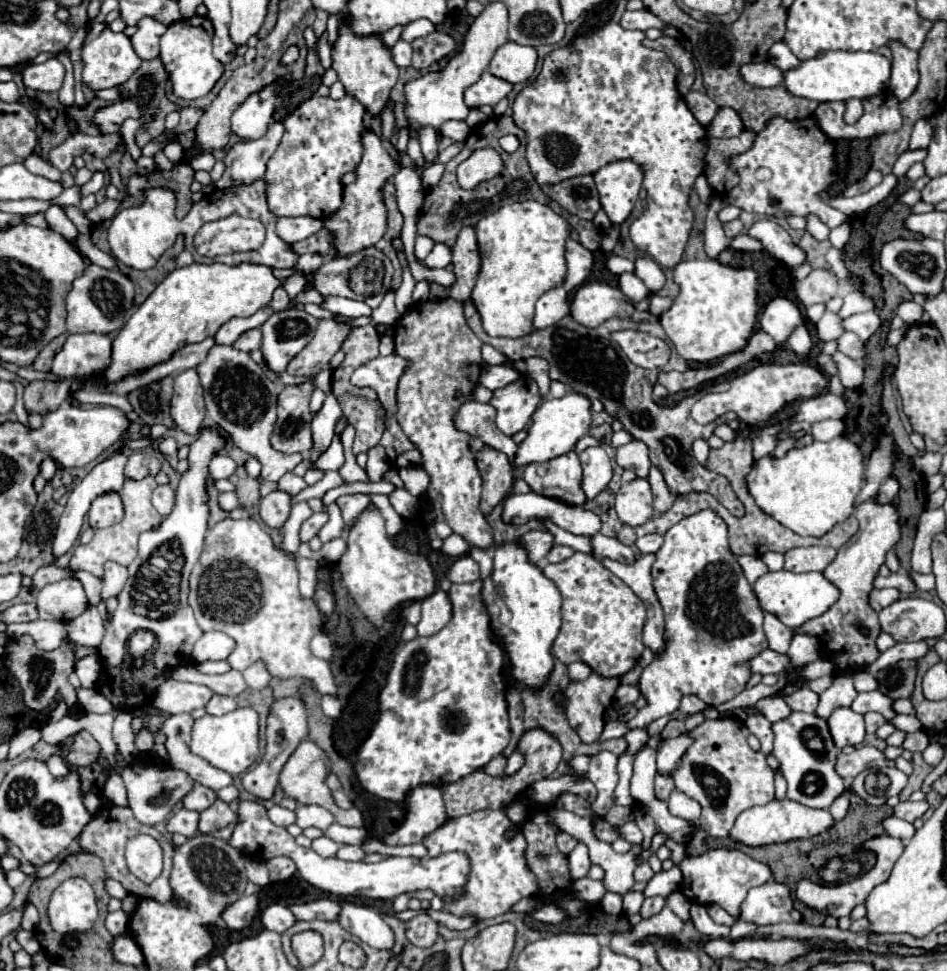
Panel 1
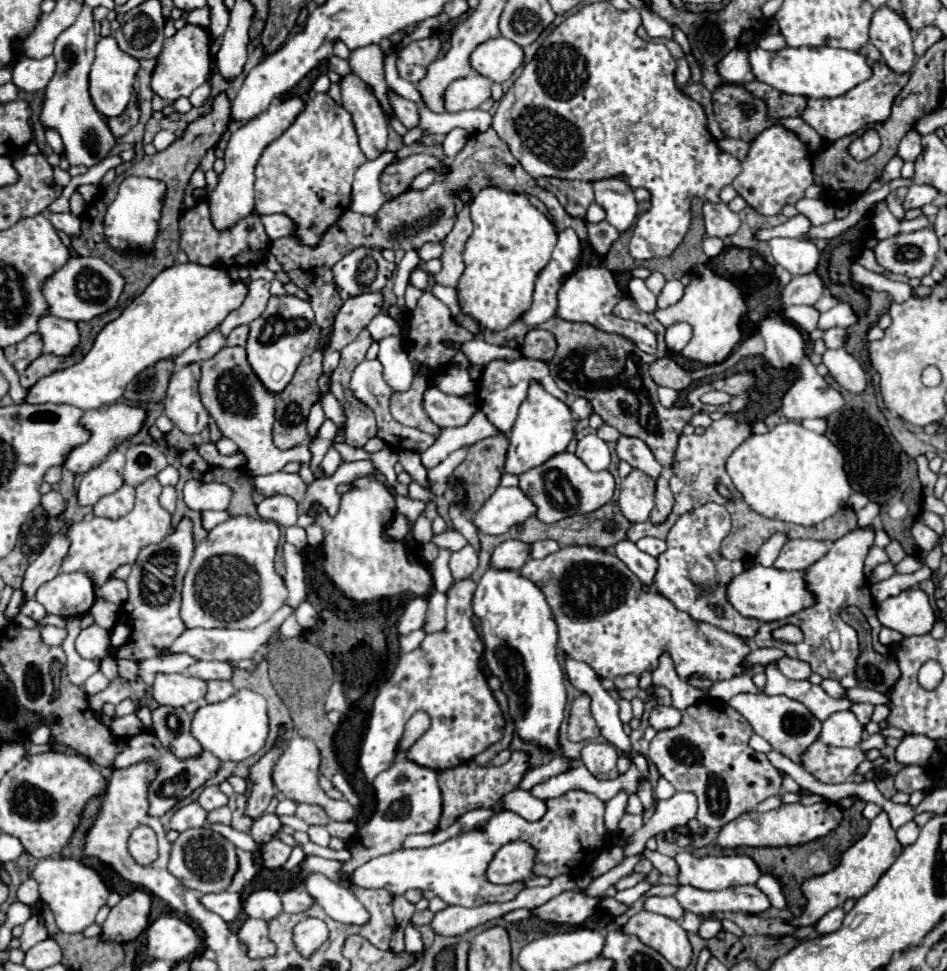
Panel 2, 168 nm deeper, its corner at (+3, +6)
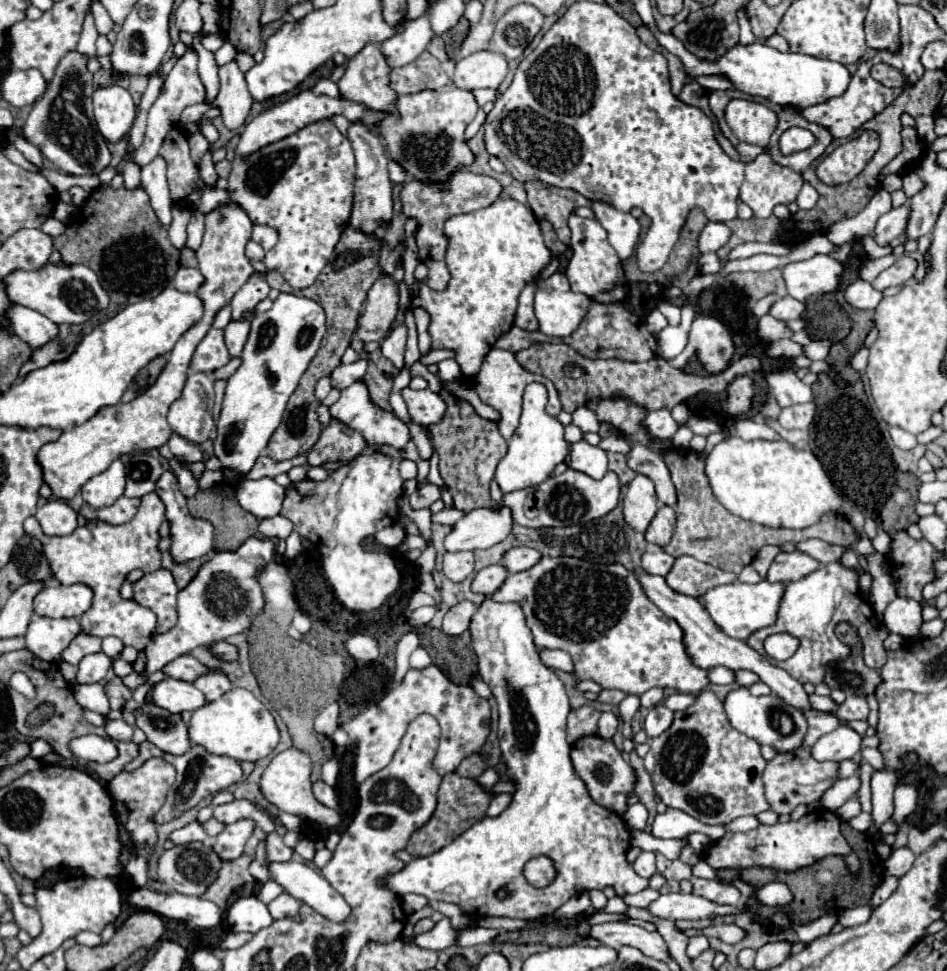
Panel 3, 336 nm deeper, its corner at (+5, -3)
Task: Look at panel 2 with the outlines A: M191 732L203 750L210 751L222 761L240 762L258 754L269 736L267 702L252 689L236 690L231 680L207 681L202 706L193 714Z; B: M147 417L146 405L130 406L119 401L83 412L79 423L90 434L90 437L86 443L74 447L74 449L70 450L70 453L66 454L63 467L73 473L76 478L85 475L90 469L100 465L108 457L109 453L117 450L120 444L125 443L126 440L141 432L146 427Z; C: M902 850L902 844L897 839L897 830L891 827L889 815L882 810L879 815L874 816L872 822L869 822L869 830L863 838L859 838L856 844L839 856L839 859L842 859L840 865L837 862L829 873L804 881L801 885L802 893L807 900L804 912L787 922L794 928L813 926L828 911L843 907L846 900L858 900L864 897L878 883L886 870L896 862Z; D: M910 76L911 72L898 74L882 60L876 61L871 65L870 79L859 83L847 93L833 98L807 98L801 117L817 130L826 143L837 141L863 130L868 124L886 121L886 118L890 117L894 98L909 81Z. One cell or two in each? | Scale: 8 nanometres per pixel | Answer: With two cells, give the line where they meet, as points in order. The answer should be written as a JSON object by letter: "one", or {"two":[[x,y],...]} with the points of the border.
{"A":{"two":[[236,691],[223,700],[204,703]]},"B":"one","C":"one","D":"one"}

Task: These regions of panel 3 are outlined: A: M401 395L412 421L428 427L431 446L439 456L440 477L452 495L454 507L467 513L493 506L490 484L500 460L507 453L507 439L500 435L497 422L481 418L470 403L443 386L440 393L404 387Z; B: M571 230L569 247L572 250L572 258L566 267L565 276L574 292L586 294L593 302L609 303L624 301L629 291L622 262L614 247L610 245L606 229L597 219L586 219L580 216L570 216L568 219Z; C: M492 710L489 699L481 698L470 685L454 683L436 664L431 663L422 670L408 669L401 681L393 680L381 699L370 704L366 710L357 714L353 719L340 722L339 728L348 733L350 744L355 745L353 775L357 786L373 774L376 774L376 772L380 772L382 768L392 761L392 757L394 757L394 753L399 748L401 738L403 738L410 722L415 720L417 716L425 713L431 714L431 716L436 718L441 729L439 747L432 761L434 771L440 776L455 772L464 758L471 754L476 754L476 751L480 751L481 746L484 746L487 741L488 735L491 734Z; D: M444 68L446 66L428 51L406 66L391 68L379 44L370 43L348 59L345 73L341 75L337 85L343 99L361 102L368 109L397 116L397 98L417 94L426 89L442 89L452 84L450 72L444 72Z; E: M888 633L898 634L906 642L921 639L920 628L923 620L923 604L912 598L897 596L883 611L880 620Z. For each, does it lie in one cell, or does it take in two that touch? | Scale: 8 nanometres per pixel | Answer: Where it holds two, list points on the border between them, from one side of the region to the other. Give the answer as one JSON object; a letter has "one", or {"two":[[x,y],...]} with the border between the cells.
{"A":{"two":[[439,393],[438,395],[446,406],[444,415],[439,422],[428,427]]},"B":"one","C":"one","D":{"two":[[392,68],[388,75],[389,85],[398,97]]},"E":"one"}

